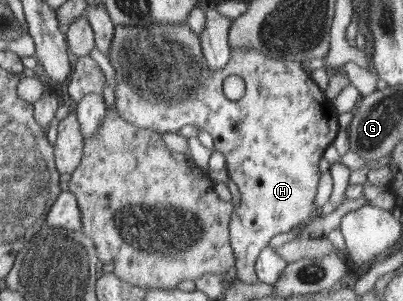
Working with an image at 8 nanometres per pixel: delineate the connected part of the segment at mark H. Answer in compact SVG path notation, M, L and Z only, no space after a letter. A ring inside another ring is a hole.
M186 21L164 25L159 22L143 26L115 25L107 58L118 78L114 94L116 108L122 118L135 125L147 125L147 129L159 133L194 125L213 137L214 147L225 156L228 175L241 193L240 205L230 221L234 256L237 258L234 265L236 277L243 283L258 283L256 260L269 241L305 220L312 221L323 215L315 204L315 197L321 155L339 131L335 107L327 101L324 91L301 69L299 62L269 58L252 47L231 47L227 66L211 72L211 65L203 54L202 37L188 27ZM232 75L241 77L247 87L245 94L236 101L223 94L223 81Z

